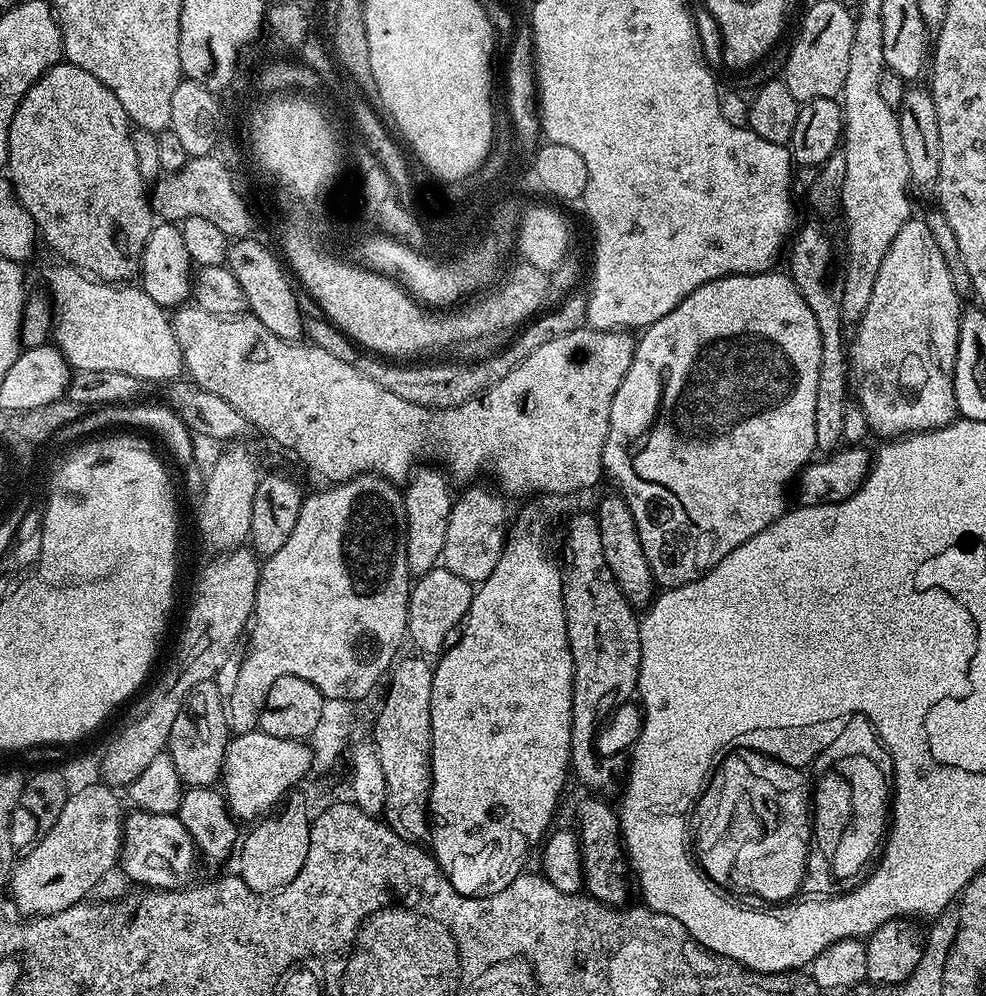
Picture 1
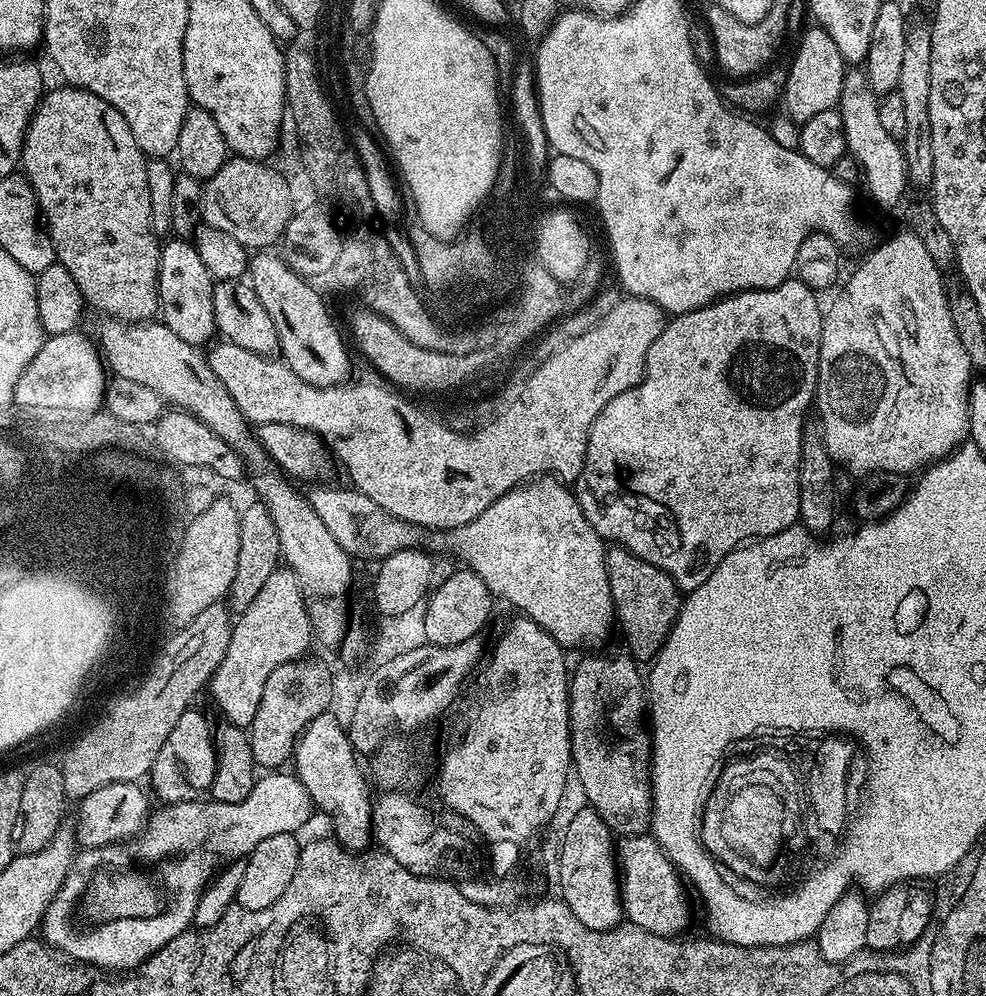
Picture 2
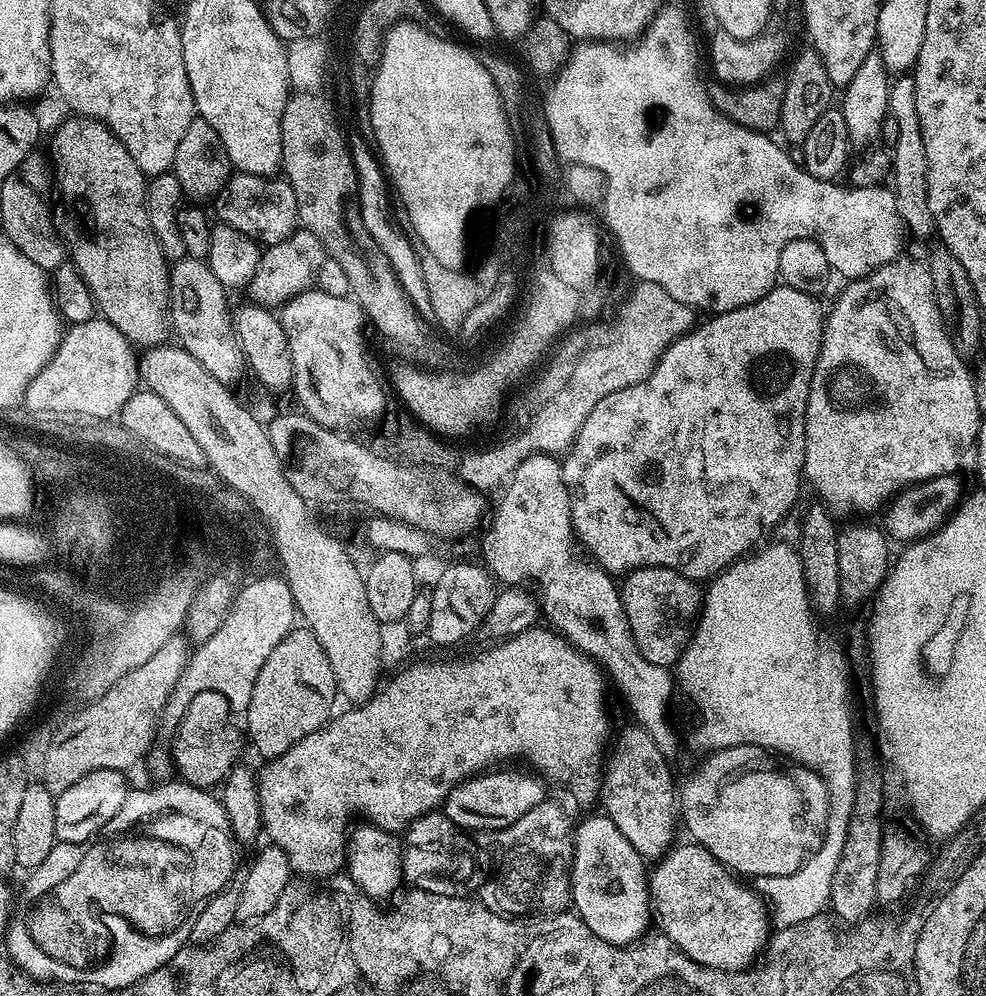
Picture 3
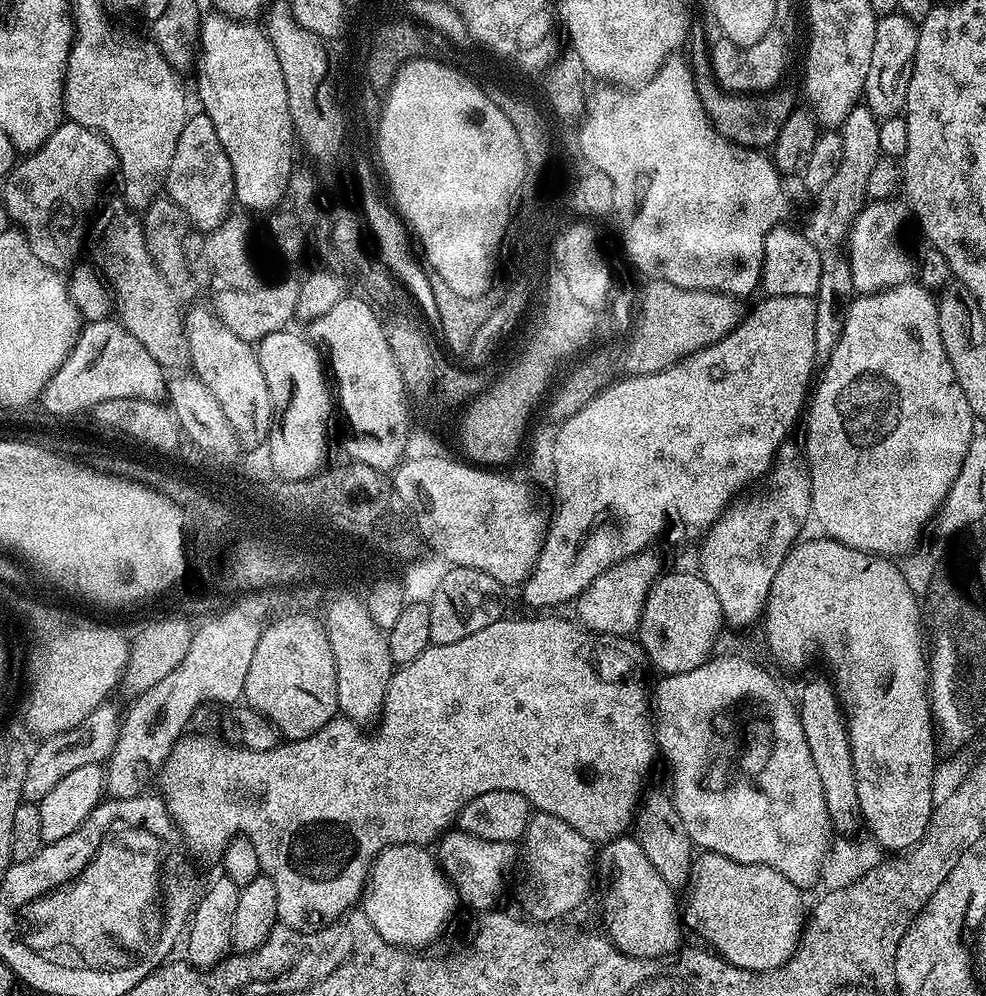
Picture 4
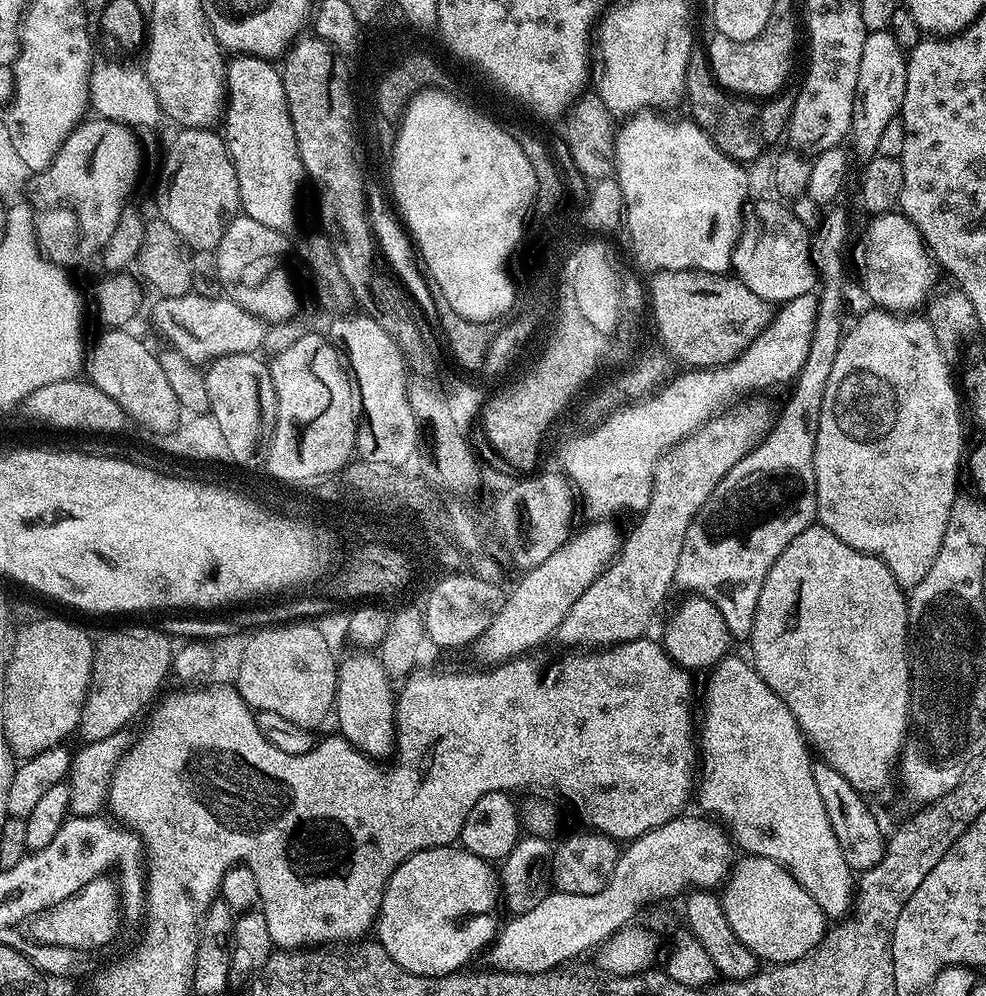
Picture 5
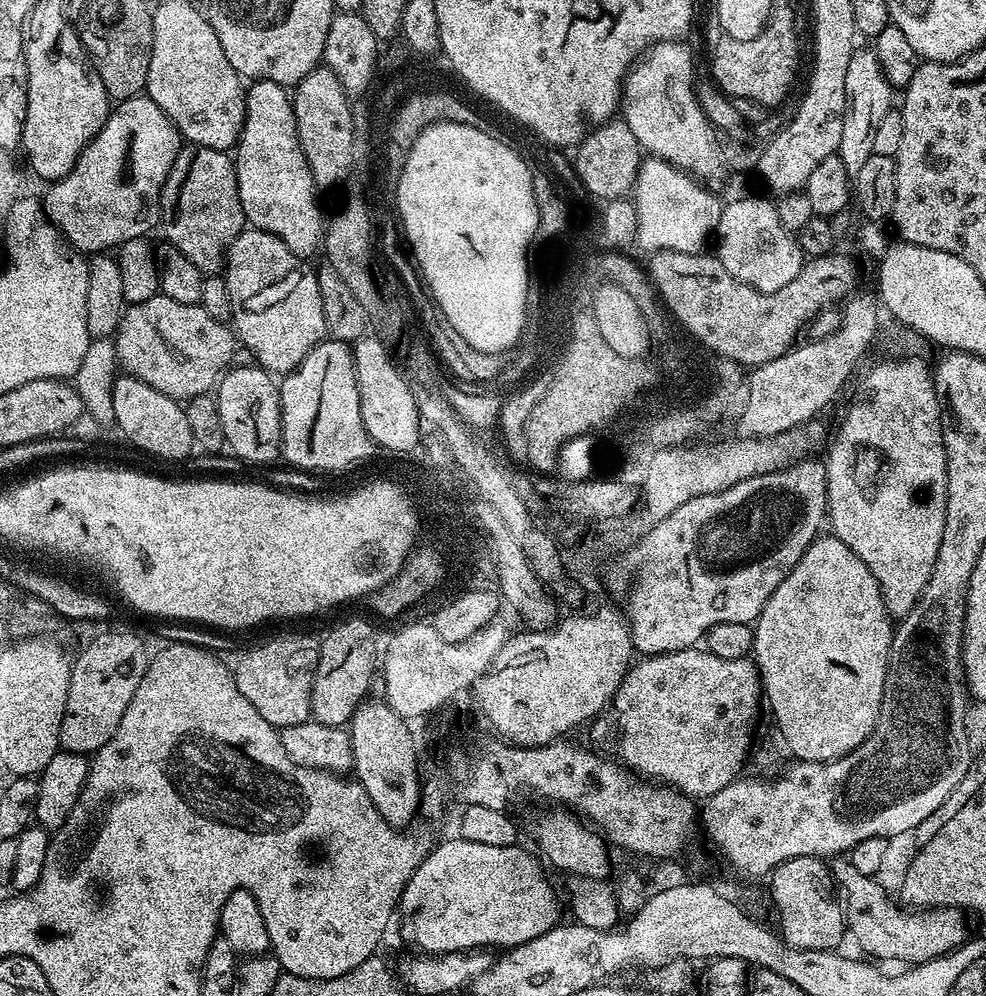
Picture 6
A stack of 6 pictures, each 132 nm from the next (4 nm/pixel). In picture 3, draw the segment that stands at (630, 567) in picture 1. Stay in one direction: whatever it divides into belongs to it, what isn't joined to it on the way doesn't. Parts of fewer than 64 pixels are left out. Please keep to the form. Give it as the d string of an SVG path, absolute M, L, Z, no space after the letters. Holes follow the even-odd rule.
M633 568L623 580L620 601L624 603L626 622L630 622L630 634L634 634L634 642L642 658L646 658L646 662L654 662L654 666L671 669L692 639L694 625L702 607L701 585L672 568Z

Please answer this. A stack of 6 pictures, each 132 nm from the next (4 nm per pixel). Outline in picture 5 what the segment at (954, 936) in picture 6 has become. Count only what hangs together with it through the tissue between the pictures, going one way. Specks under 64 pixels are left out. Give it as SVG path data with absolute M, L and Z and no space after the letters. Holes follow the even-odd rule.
M729 654L710 672L712 677L708 680L708 693L704 696L704 726L698 730L698 750L702 755L698 796L700 792L700 804L705 808L701 809L715 817L722 816L725 825L732 824L730 834L739 847L740 844L744 847L747 855L765 856L788 869L818 902L825 917L839 922L854 908L854 873L846 858L842 858L842 846L838 846L838 838L834 838L824 799L814 783L814 760L809 745L786 702L782 702L782 698L778 698L778 694L762 682L755 667L744 660Z

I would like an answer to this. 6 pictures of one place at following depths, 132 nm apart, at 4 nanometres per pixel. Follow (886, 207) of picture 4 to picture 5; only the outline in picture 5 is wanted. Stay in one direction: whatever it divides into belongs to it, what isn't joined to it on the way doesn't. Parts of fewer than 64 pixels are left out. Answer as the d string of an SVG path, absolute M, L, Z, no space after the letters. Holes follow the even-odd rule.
M899 210L882 212L873 215L869 220L872 221L864 232L864 280L862 280L862 286L866 290L869 301L877 309L897 314L912 314L915 313L915 308L923 309L937 287L935 286L936 271L938 272L938 265L932 253L928 251L924 239Z

